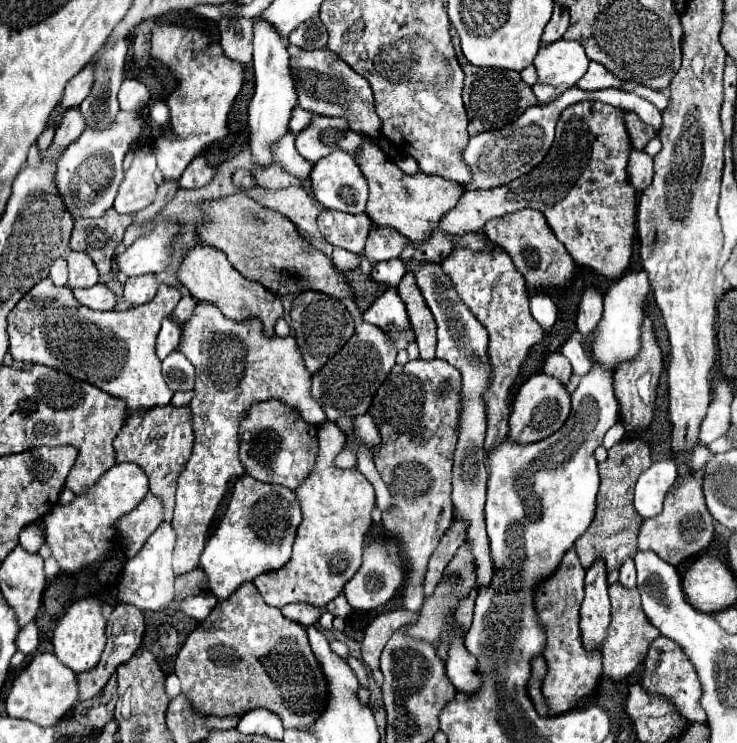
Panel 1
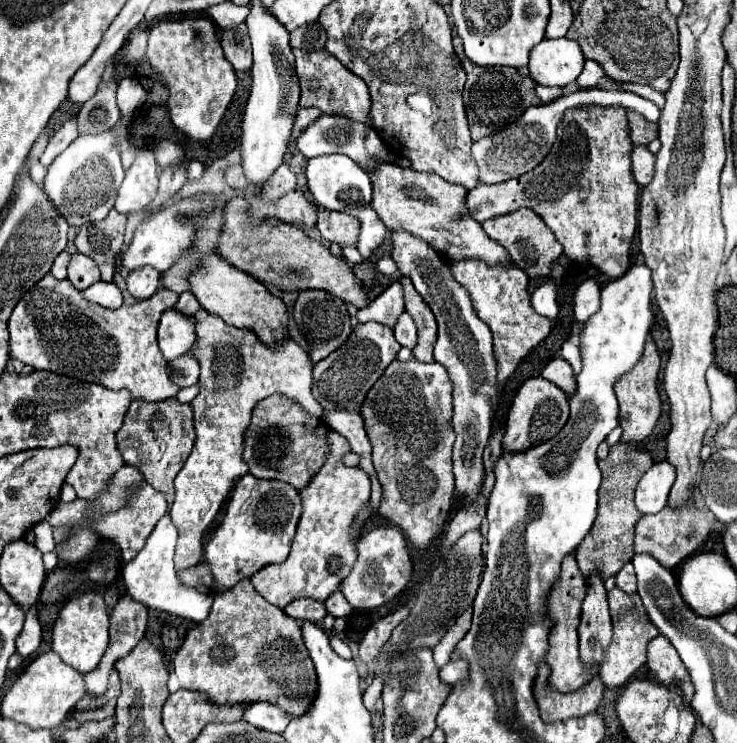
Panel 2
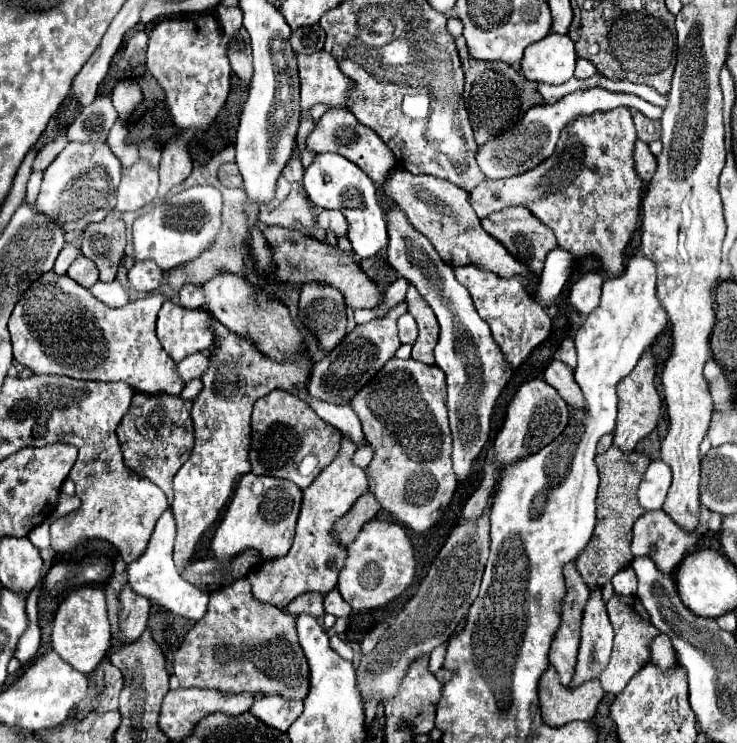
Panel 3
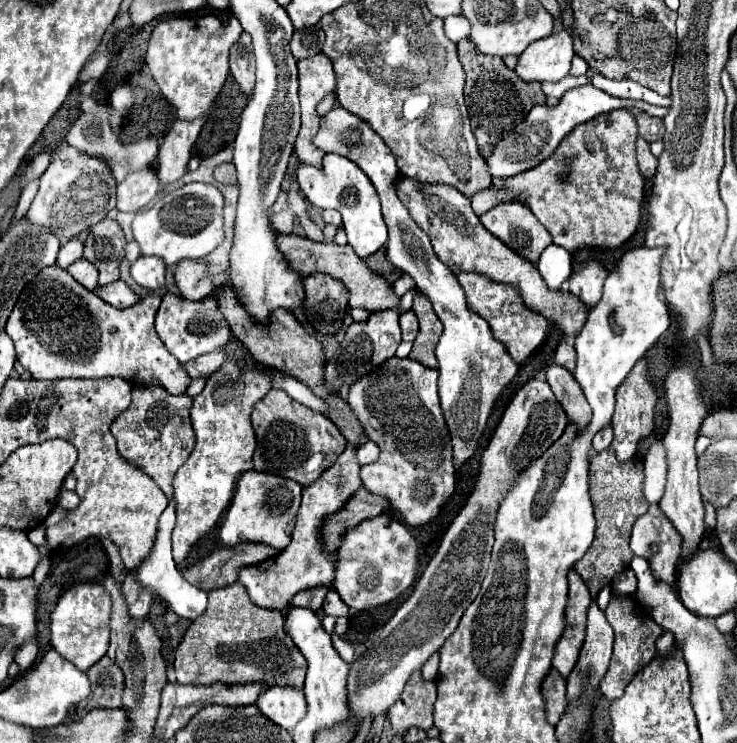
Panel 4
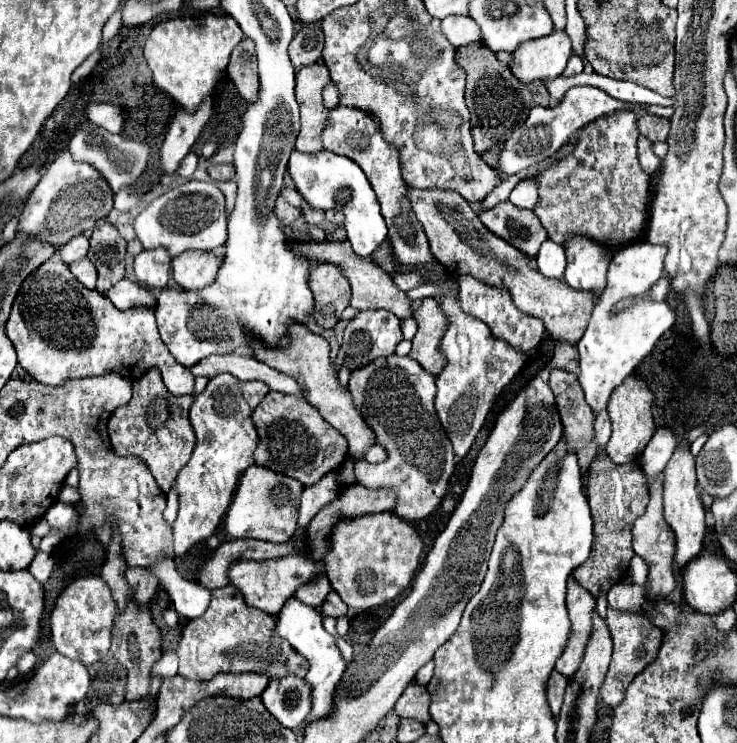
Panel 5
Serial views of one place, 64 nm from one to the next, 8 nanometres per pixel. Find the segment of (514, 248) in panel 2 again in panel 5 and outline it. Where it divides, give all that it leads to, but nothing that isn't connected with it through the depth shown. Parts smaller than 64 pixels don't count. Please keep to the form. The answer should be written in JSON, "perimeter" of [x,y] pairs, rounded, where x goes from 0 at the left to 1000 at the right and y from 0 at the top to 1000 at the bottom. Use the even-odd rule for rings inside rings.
{"perimeter":[[[689,269],[657,283],[651,296],[665,312],[684,320],[689,328],[700,331],[716,345],[727,345],[733,328],[744,320],[735,299],[722,283],[708,283]]]}

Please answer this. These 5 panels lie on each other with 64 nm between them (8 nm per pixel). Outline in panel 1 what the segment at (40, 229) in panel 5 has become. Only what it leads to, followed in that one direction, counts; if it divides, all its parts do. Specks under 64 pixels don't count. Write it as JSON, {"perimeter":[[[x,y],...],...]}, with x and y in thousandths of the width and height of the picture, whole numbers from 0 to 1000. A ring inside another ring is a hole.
{"perimeter":[[[160,151],[157,164],[141,175],[114,175],[111,183],[98,191],[84,210],[76,215],[73,250],[98,288],[98,293],[136,293],[147,280],[152,280],[160,261],[160,250],[168,240],[166,213],[174,205],[176,194],[193,178],[193,156],[187,151]]]}

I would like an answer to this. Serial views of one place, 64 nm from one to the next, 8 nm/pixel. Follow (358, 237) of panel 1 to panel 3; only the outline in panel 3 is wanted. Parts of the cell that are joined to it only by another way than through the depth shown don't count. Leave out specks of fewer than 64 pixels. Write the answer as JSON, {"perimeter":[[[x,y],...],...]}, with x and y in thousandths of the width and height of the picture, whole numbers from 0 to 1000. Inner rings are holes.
{"perimeter":[[[434,283],[431,304],[440,307],[440,310],[450,307],[456,312],[456,318],[469,315],[469,310],[472,310],[469,293],[467,293],[467,288],[461,288],[461,283]]]}

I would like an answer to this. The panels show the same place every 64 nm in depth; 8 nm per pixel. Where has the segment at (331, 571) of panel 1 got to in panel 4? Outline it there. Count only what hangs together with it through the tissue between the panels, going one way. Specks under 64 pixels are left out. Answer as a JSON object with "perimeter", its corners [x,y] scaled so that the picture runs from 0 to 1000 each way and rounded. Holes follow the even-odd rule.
{"perimeter":[[[469,600],[459,622],[450,630],[445,630],[426,651],[410,659],[410,678],[404,686],[402,711],[399,711],[393,735],[372,751],[364,751],[347,762],[334,762],[334,767],[326,767],[323,783],[336,794],[336,802],[347,816],[383,824],[388,821],[388,816],[393,816],[402,797],[426,791],[426,789],[450,786],[456,746],[437,743],[437,732],[431,727],[431,708],[442,692],[461,686],[464,678],[491,654],[486,633],[488,633],[488,624],[483,619],[483,606],[480,600]]]}

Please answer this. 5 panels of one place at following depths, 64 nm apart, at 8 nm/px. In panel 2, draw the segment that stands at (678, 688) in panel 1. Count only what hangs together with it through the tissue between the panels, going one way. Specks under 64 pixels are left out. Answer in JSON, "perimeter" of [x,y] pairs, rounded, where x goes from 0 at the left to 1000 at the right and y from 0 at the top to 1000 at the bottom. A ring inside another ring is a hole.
{"perimeter":[[[898,853],[890,856],[879,867],[879,907],[885,907],[885,913],[890,913],[901,921],[923,918],[923,929],[928,934],[928,942],[936,945],[939,929],[942,929],[939,918],[936,918],[936,907],[928,899],[928,894],[923,891],[917,872]]]}

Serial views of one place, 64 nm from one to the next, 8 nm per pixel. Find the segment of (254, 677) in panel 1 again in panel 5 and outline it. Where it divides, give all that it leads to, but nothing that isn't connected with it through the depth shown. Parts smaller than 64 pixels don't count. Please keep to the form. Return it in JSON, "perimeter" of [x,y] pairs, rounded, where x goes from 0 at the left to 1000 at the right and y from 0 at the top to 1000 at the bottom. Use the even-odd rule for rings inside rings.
{"perimeter":[[[318,789],[288,794],[282,821],[252,840],[239,880],[244,886],[242,907],[258,915],[285,915],[296,904],[353,904],[366,913],[383,913],[391,904],[415,910],[418,904],[418,888],[372,853],[372,829],[336,818]]]}

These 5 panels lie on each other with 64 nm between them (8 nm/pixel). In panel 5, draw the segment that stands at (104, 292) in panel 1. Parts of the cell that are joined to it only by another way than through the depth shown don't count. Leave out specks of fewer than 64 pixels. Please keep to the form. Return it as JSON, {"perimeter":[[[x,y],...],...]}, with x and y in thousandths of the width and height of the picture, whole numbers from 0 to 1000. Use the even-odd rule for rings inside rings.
{"perimeter":[[[168,374],[155,382],[144,398],[157,415],[185,415],[185,412],[212,412],[212,401],[201,388]]]}

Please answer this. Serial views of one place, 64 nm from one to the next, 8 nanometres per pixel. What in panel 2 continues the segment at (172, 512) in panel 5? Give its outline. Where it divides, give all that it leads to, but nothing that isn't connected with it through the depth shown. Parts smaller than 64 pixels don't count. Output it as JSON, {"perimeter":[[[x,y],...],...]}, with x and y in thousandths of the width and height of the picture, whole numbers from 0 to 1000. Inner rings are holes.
{"perimeter":[[[225,692],[214,700],[212,711],[206,713],[206,719],[198,727],[198,735],[190,740],[190,746],[168,762],[171,797],[182,808],[198,813],[201,818],[223,821],[223,824],[231,824],[231,826],[239,826],[239,829],[247,829],[247,832],[255,832],[263,837],[274,837],[285,824],[288,799],[274,799],[244,783],[242,770],[236,767],[236,756],[233,756],[236,735],[239,735],[239,708],[236,708],[233,697]]]}

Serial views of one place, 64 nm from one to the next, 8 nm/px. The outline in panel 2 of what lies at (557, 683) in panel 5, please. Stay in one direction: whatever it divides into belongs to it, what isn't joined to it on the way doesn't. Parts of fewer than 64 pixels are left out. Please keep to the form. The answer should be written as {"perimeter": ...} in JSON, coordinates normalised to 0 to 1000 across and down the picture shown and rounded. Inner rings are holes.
{"perimeter":[[[735,891],[725,918],[725,937],[738,972],[749,974],[757,969],[790,966],[801,958],[809,958],[820,929],[779,929],[773,934],[763,934],[744,923],[744,913],[746,913],[746,896]]]}

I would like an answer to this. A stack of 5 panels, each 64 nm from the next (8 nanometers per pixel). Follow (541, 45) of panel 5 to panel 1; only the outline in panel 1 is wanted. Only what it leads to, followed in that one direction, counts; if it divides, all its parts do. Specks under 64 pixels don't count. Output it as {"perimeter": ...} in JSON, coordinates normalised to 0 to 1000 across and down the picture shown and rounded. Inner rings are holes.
{"perimeter":[[[754,54],[744,62],[733,62],[725,89],[730,97],[730,110],[746,116],[779,116],[798,94],[801,81],[792,65],[782,54]]]}

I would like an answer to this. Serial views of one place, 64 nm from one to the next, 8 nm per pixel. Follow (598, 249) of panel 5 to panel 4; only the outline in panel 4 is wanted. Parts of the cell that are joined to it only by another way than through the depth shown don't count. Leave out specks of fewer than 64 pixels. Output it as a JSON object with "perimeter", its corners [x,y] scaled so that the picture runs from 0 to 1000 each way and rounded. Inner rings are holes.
{"perimeter":[[[787,334],[779,339],[776,369],[771,374],[771,390],[784,398],[795,412],[809,412],[817,401],[817,385],[825,371],[825,363],[811,353],[801,334]]]}

